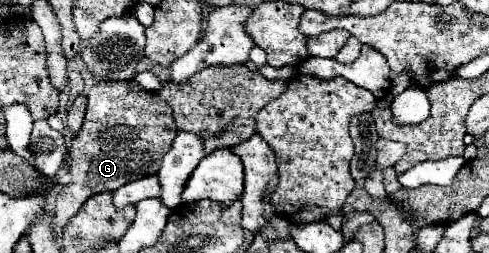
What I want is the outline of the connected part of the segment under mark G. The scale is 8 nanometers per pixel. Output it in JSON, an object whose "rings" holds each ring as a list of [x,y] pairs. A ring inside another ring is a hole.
{"rings":[[[134,80],[98,82],[88,92],[88,108],[82,130],[70,146],[72,180],[56,196],[54,224],[66,228],[80,206],[94,194],[118,190],[126,182],[156,174],[164,154],[178,134],[172,108],[154,92],[144,92]]]}

